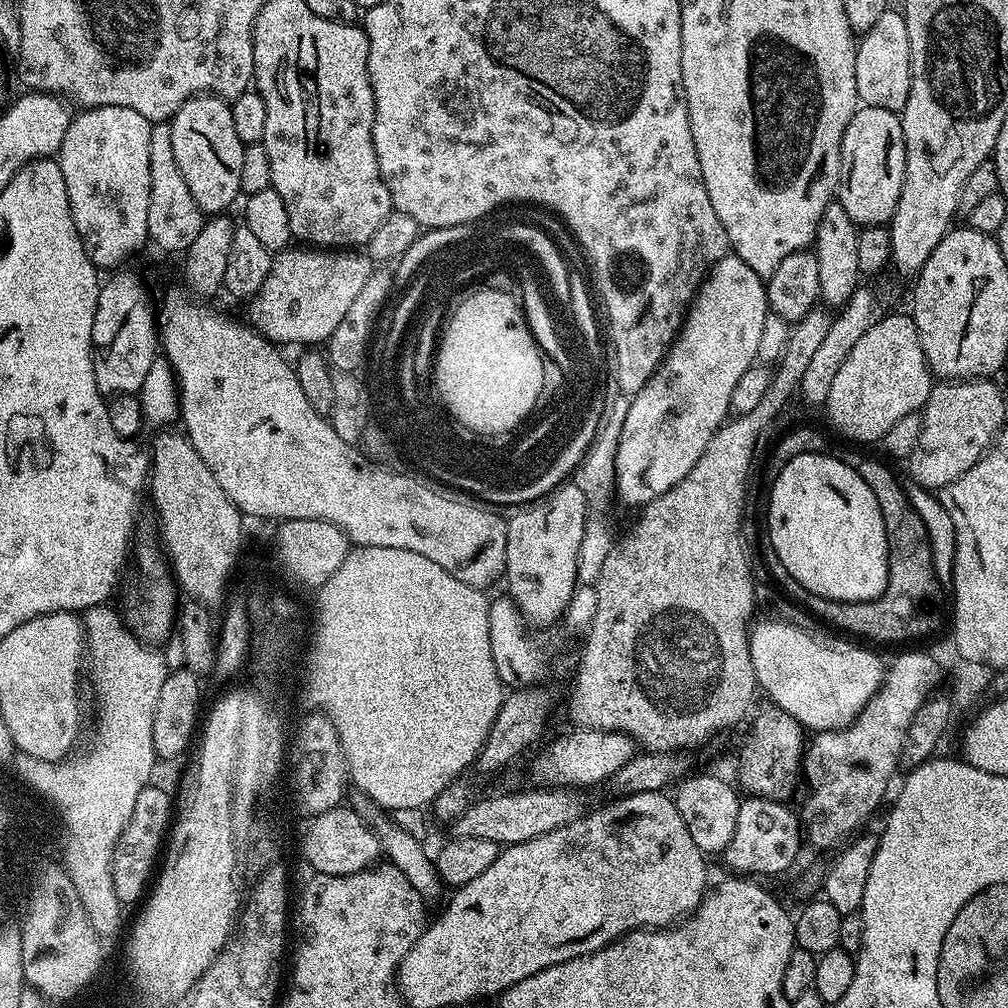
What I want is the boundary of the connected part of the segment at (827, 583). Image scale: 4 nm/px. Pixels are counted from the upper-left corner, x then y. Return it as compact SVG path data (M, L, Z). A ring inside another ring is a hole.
M819 450L798 454L785 463L770 486L766 540L774 546L778 562L790 570L790 578L794 578L794 582L822 598L842 600L853 606L883 594L888 585L886 526L882 522L882 510L878 510L878 498L851 463L848 465L846 461L827 456Z

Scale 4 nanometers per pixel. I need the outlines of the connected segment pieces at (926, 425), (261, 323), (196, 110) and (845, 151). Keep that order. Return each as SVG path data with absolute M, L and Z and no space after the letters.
M973 378L971 380L945 380L933 383L932 392L922 409L922 434L912 451L910 465L912 476L924 488L939 490L950 482L962 478L966 470L970 470L979 462L980 457L992 447L993 440L1005 427L1004 396L1000 393L997 381L992 378Z
M289 246L285 248L280 253L277 253L273 257L271 270L267 274L265 282L263 282L258 293L254 296L254 299L250 302L250 318L251 325L256 328L261 335L267 337L269 341L278 345L285 346L284 344L304 344L300 346L310 346L312 342L323 343L332 336L334 330L337 328L338 323L345 317L346 312L350 308L350 303L354 302L354 298L361 293L362 288L365 286L366 282L372 276L374 271L374 262L372 258L366 254L354 251L354 250L325 250L321 248L307 248L304 246L296 246L300 248L295 248L295 246Z
M211 94L192 97L177 110L171 121L172 133L170 142L174 142L174 159L178 161L178 170L182 170L182 178L186 178L186 187L190 189L194 202L198 202L205 214L224 214L228 207L241 199L240 183L242 182L243 142L234 130L234 118L229 101Z
M857 107L840 143L838 203L858 226L884 226L898 206L906 170L906 146L900 116L885 108Z

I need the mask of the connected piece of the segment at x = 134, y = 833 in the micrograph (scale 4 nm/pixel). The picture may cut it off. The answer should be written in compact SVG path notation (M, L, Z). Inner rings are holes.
M147 784L139 792L131 822L124 827L123 834L116 844L115 854L112 856L111 877L114 878L115 896L124 906L134 903L137 899L138 902L143 897L152 876L149 870L155 858L157 861L167 828L172 820L172 801L170 802L166 791L154 785Z

